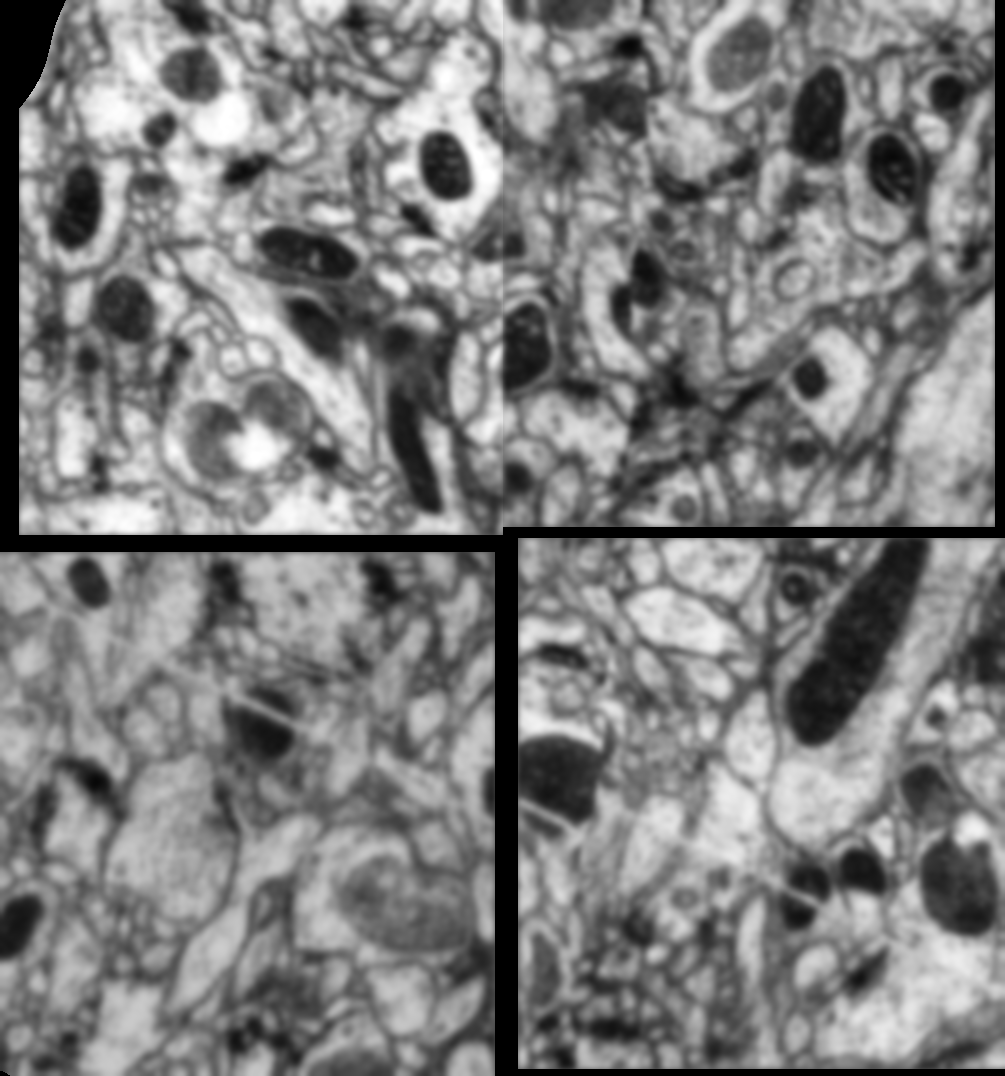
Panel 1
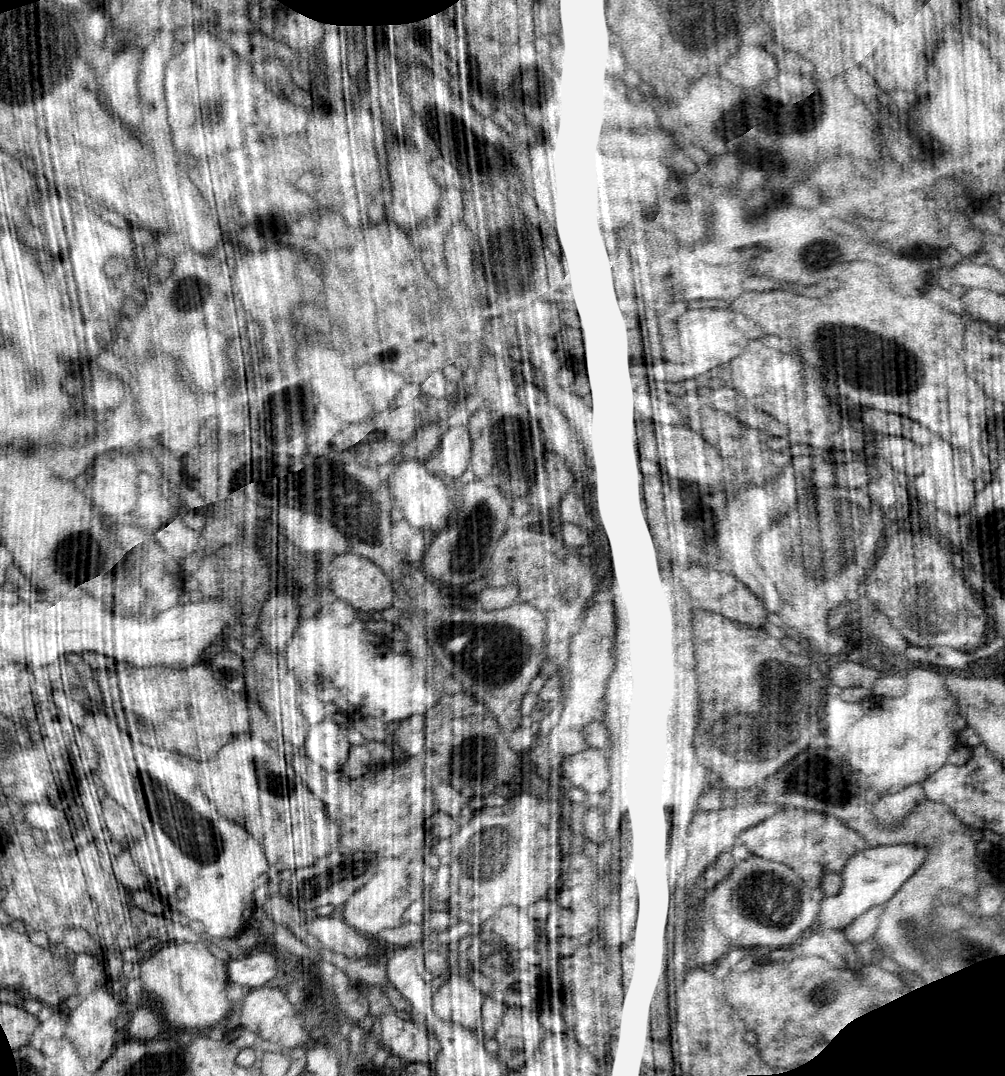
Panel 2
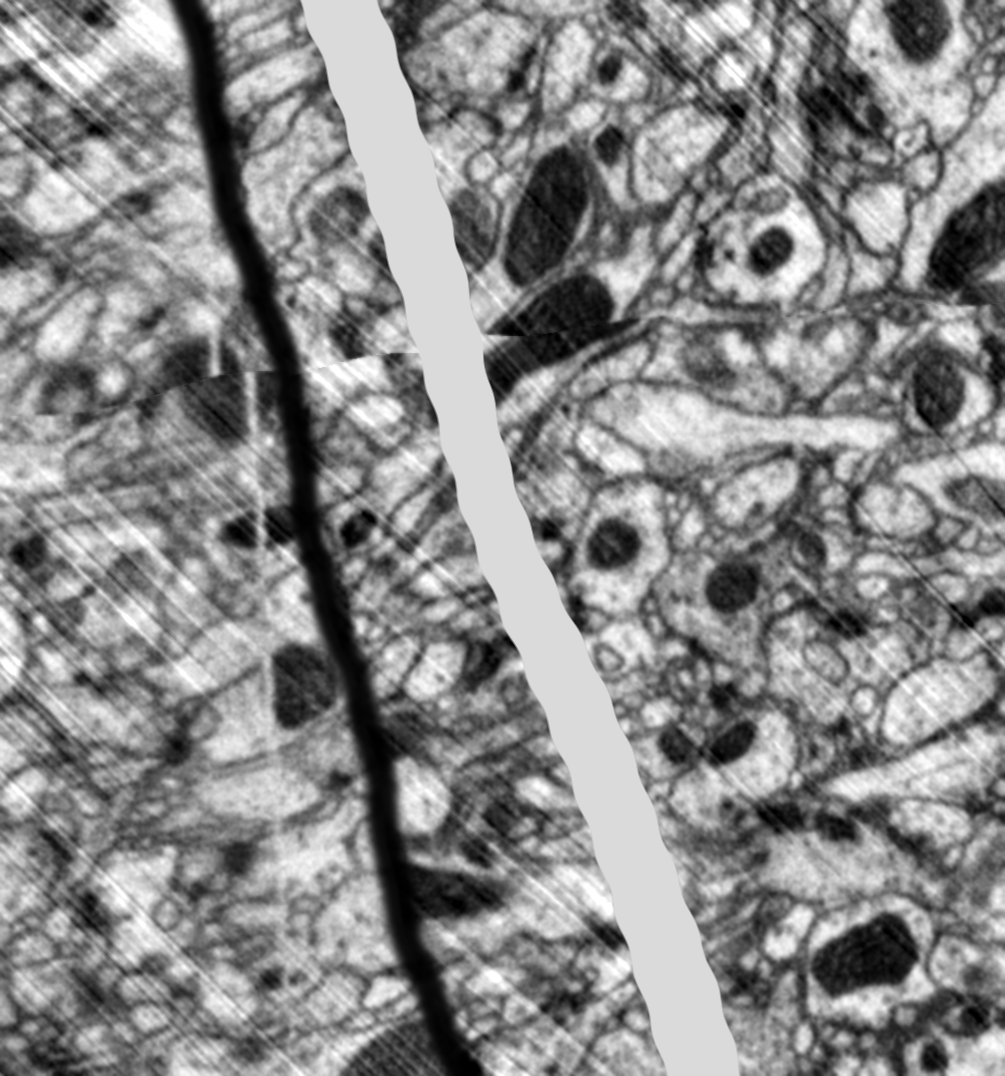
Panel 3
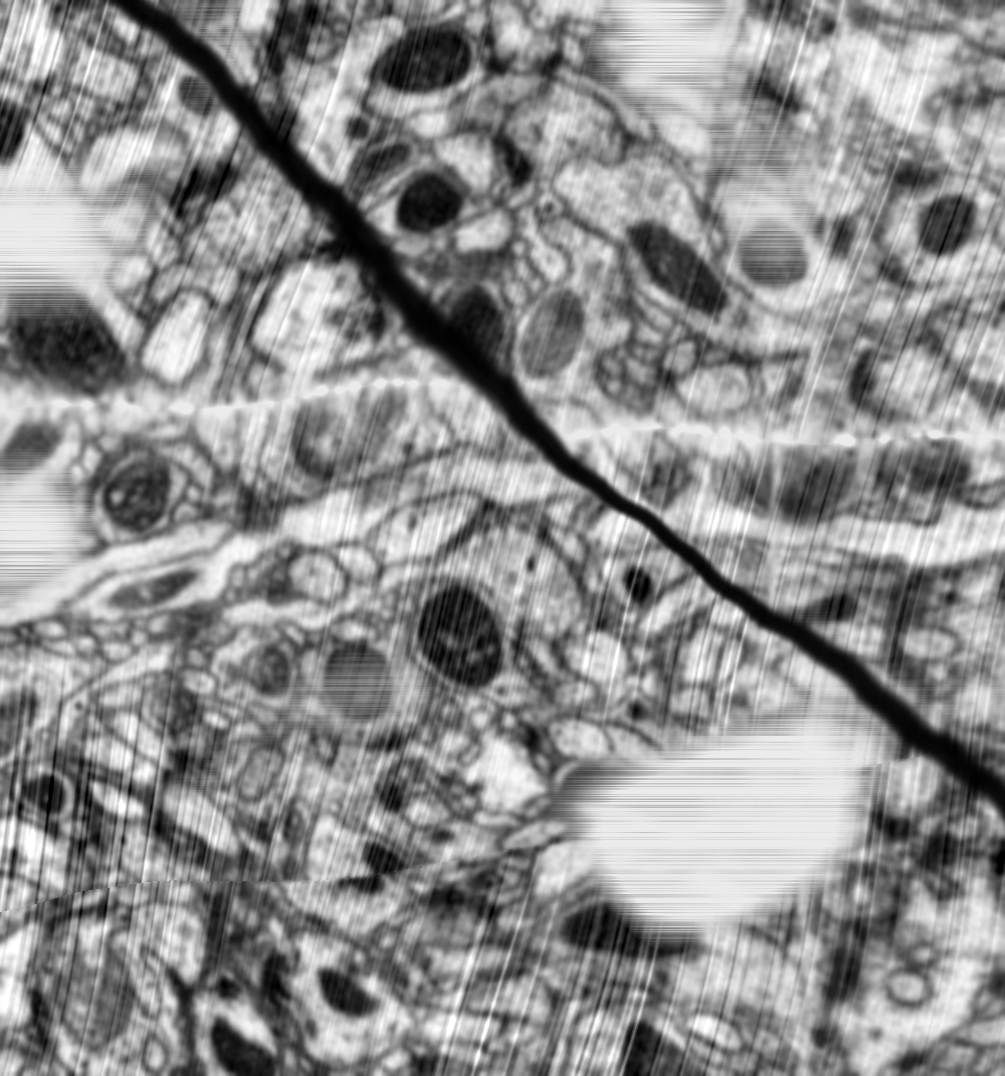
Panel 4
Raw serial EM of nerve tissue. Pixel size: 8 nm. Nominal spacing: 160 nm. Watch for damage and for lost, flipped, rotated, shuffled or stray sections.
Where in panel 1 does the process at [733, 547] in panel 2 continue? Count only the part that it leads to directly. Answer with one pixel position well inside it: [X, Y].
[220, 432]

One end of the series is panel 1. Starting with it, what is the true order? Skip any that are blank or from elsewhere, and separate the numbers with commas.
1, 3, 4, 2

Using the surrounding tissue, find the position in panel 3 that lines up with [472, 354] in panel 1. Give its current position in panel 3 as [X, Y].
[636, 369]

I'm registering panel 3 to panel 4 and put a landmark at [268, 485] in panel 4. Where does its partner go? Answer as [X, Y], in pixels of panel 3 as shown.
[802, 393]

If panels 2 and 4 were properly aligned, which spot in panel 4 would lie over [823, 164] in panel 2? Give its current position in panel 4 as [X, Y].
[880, 224]

